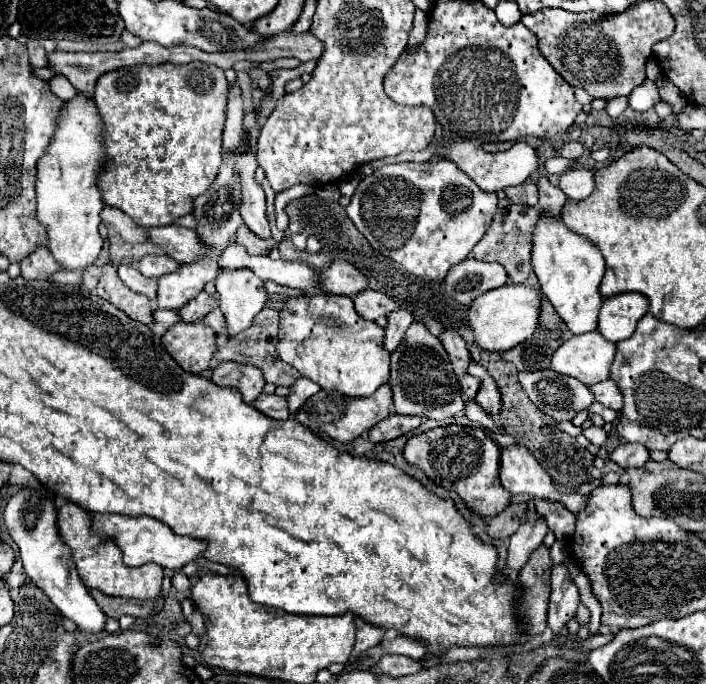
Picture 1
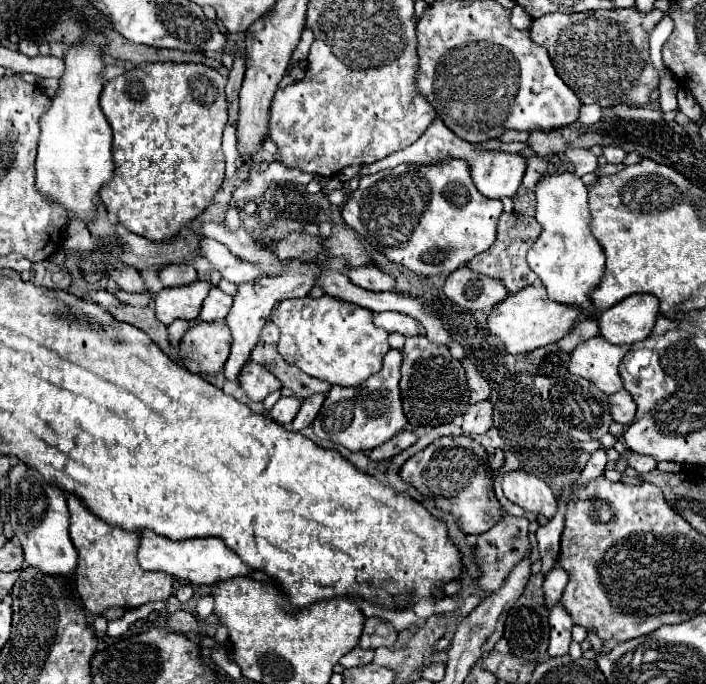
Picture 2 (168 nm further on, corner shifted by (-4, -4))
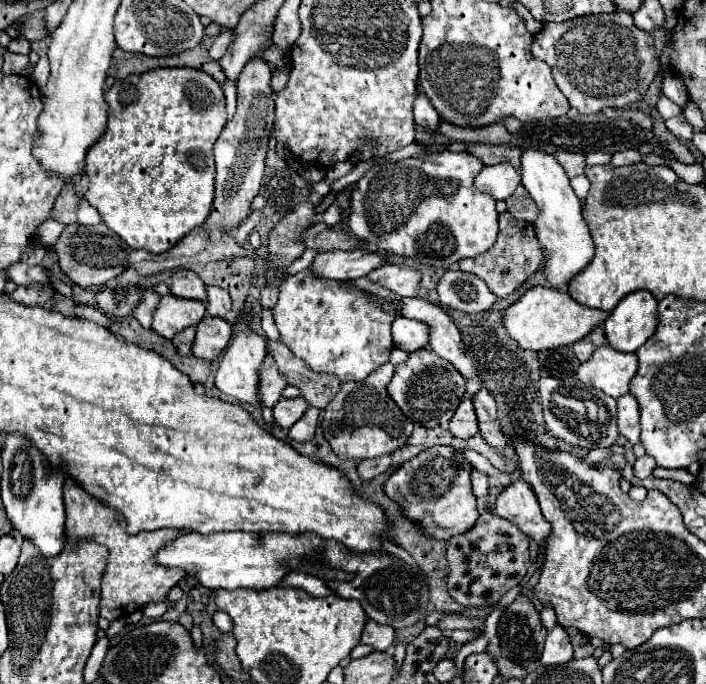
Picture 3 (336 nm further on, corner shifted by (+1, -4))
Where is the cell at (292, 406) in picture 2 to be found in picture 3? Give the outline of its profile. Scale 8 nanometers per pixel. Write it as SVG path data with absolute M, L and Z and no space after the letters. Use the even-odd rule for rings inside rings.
M299 396L299 398L291 398L291 400L281 398L281 400L273 406L275 424L281 426L283 430L287 430L287 428L291 428L291 426L305 414L307 408L309 408L309 404L307 404L307 400L301 398L301 396Z

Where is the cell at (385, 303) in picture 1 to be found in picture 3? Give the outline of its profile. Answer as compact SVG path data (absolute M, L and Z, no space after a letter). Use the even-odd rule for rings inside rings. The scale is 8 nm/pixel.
M397 316L393 322L393 342L405 352L421 350L429 344L429 326L405 316Z

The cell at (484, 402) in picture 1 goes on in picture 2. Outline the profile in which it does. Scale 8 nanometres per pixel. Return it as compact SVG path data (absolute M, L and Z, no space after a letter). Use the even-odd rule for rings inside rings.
M482 400L468 408L468 412L464 414L462 430L466 434L484 434L488 428L492 428L492 424L494 424L492 404L490 404L490 400Z

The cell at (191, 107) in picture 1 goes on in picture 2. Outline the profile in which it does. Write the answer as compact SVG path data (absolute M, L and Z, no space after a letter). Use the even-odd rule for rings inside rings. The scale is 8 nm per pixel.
M156 62L156 64L146 64L146 74L144 68L132 68L128 72L124 72L122 76L108 80L104 84L104 90L100 94L100 108L102 112L108 116L108 122L114 130L114 146L112 146L112 154L114 154L114 180L110 184L106 184L106 188L100 192L102 202L106 204L106 210L110 214L116 214L120 224L126 226L126 230L144 236L152 242L160 242L170 238L174 232L178 232L178 228L190 220L194 220L198 214L204 212L204 208L212 202L214 194L220 190L222 182L224 182L224 154L222 154L222 132L224 126L228 122L228 114L226 114L226 96L224 96L224 86L226 86L226 78L216 70L210 68L206 64L186 64L186 62Z

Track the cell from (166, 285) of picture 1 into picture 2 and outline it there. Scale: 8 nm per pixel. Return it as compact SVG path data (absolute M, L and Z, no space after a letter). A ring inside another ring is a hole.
M196 280L188 286L162 288L154 298L158 320L166 326L178 318L196 320L200 306L210 288L212 288L212 284L208 280Z

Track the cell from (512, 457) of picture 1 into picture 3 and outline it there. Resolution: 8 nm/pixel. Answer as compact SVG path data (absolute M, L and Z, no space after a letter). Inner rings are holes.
M521 478L511 482L495 500L493 512L511 524L515 524L529 540L535 540L537 544L537 568L541 568L545 560L545 546L547 538L551 534L551 524L541 516L541 508L537 504L537 498L533 496L533 490L529 484L525 484Z

